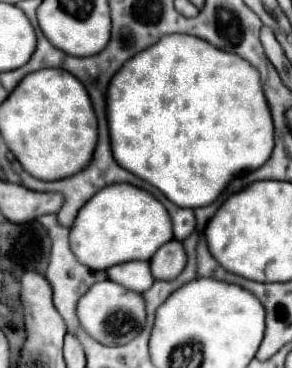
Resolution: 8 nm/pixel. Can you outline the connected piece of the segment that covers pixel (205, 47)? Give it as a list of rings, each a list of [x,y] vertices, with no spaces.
[[[181,33],[165,35],[115,73],[107,85],[107,125],[115,161],[157,187],[177,207],[189,209],[213,203],[239,171],[259,169],[273,149],[273,121],[259,73],[245,59]]]

